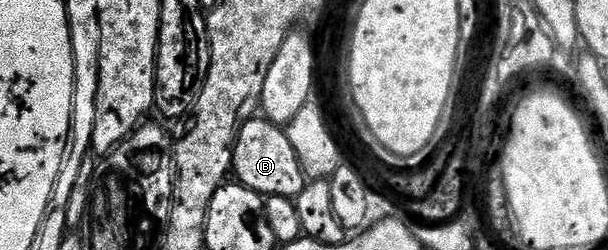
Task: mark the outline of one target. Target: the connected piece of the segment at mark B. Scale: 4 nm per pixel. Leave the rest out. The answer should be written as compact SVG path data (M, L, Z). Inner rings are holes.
M262 116L246 120L233 145L232 171L236 181L263 196L296 199L305 188L307 177L286 131Z

